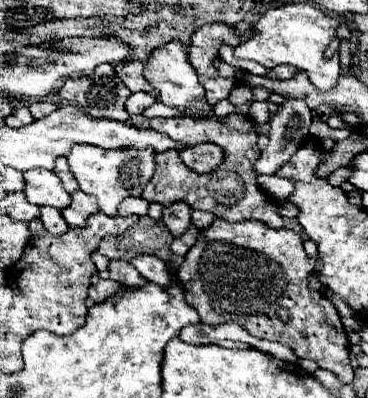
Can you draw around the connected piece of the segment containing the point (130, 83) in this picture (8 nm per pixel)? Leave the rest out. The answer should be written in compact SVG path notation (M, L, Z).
M129 60L129 62L117 64L115 72L117 72L117 76L123 80L123 84L131 92L144 91L155 96L157 101L159 101L159 93L154 88L151 88L151 84L145 80L145 76L143 76L143 64L139 60Z

